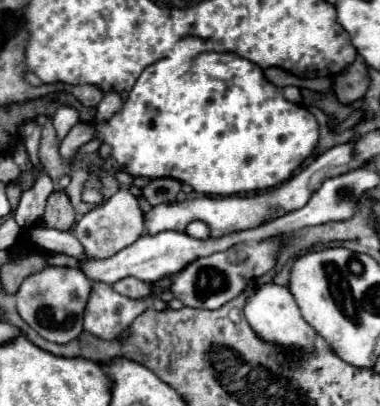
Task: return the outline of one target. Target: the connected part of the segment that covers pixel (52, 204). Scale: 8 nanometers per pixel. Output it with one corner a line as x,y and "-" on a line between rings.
53,191
47,199
47,207
45,213
41,217
41,221
37,221
33,227
49,227
49,229
59,229
59,231
69,231
75,223
75,215
73,215
73,205
67,197
67,193
63,191

